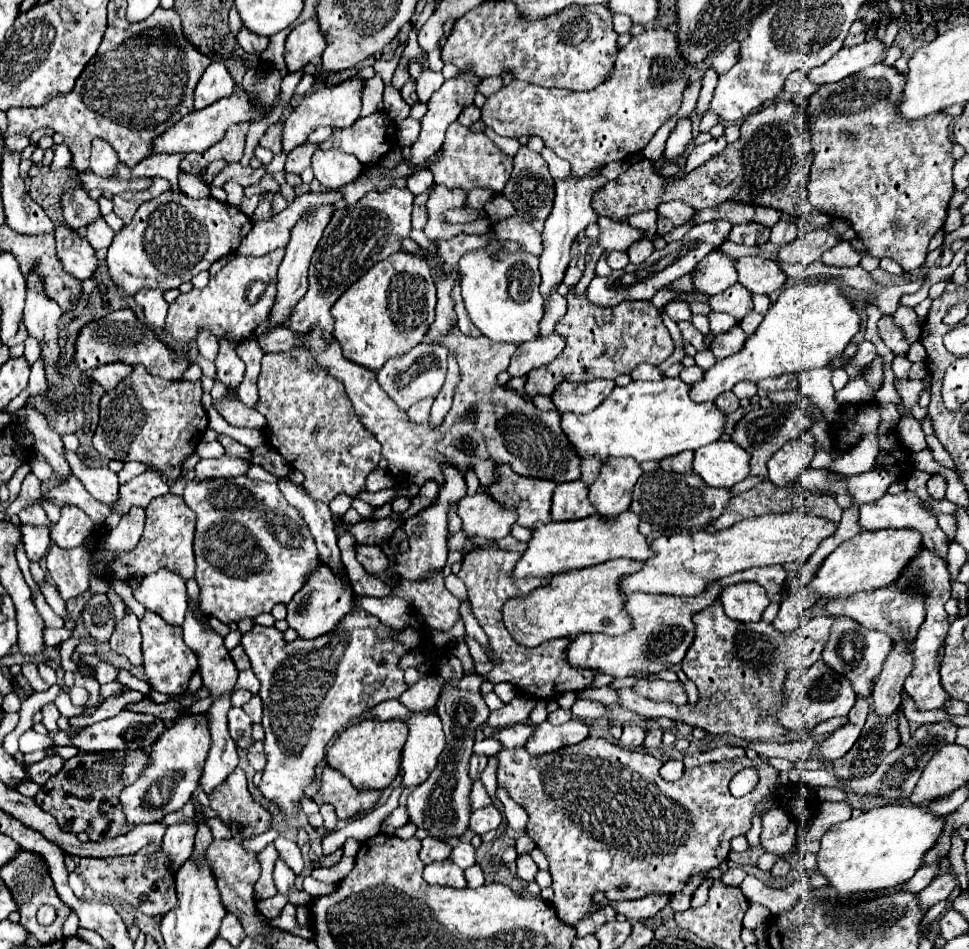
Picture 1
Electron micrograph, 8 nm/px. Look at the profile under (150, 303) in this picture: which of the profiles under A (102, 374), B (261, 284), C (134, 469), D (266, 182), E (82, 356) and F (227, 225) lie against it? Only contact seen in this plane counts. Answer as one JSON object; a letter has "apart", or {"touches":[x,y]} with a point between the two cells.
{"A":"apart","B":{"touches":[165,319]},"C":"apart","D":"apart","E":{"touches":[153,330]},"F":{"touches":[147,287]}}

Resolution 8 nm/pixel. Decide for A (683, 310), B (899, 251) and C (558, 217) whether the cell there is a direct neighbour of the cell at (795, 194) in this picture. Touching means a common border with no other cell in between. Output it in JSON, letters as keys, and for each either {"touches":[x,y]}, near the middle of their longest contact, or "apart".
{"A":"apart","B":{"touches":[811,166]},"C":{"touches":[592,197]}}

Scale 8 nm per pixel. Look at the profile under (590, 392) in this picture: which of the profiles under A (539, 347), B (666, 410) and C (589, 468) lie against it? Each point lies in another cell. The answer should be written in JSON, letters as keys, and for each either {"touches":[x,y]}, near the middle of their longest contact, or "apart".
{"A":"apart","B":{"touches":[592,409]},"C":"apart"}

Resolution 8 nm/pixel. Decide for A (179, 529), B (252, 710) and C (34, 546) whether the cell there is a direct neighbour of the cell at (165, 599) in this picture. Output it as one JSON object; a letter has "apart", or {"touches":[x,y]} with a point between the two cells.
{"A":{"touches":[168,570]},"B":"apart","C":"apart"}

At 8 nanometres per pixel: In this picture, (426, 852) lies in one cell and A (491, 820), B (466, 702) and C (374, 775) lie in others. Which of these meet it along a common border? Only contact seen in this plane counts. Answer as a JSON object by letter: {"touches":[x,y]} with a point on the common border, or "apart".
{"A":"apart","B":{"touches":[435,838]},"C":"apart"}

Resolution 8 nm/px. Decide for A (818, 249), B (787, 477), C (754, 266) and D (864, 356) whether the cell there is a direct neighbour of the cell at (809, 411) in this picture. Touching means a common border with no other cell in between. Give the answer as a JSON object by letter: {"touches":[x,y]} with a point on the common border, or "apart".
{"A":"apart","B":{"touches":[775,452]},"C":"apart","D":"apart"}

